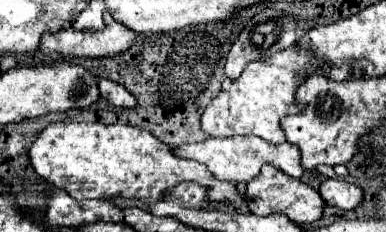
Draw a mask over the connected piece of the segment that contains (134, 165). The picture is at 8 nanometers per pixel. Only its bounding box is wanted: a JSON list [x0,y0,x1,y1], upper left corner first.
[28,122,248,210]

